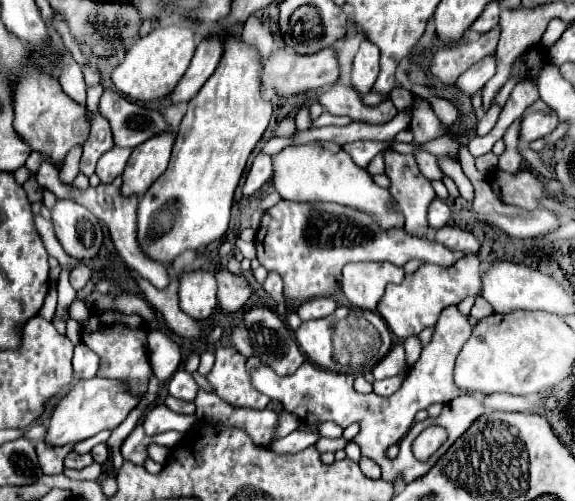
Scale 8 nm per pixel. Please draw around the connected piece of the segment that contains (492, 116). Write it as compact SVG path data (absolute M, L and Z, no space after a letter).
M491 104L489 112L487 112L487 114L479 120L479 124L477 124L477 136L485 136L485 134L497 124L499 114L501 114L501 106L499 106L499 104Z

